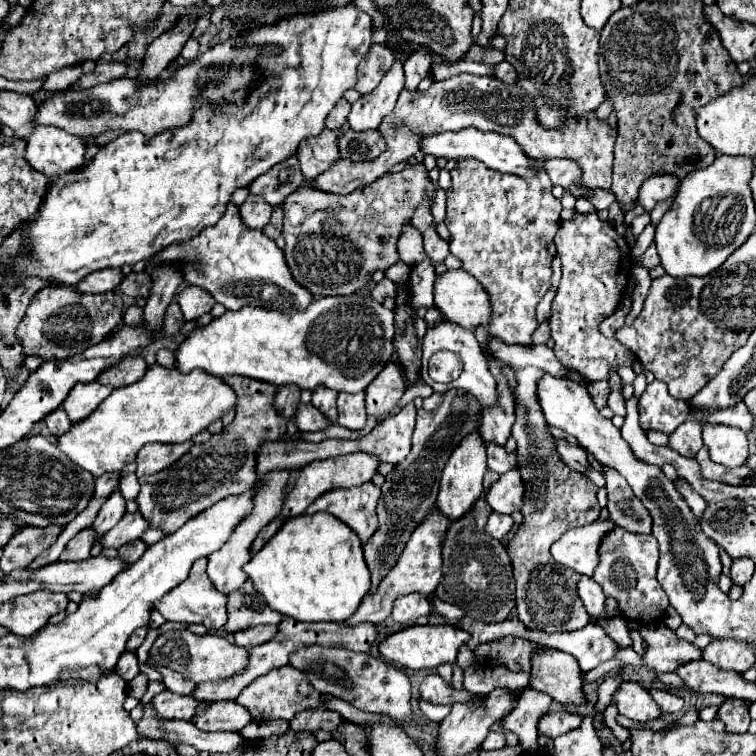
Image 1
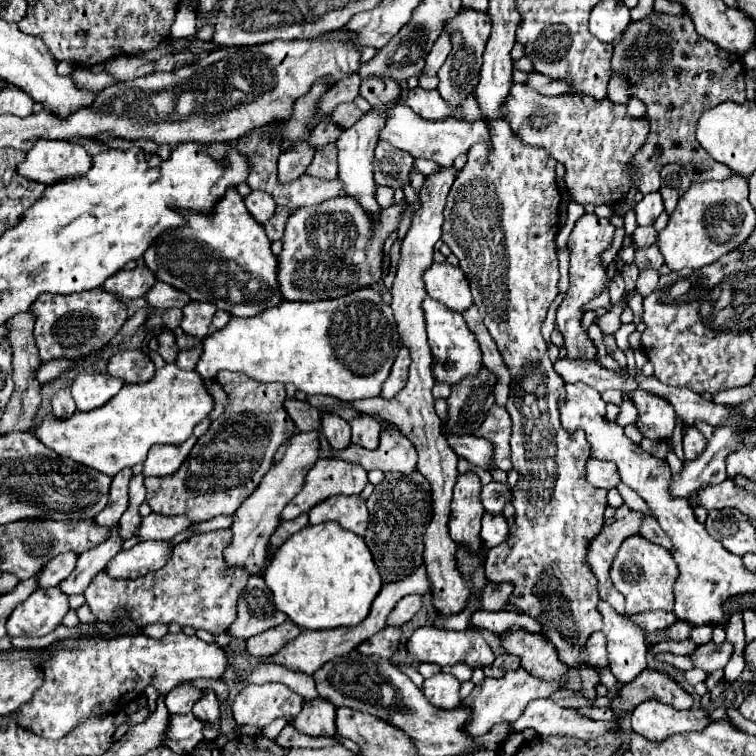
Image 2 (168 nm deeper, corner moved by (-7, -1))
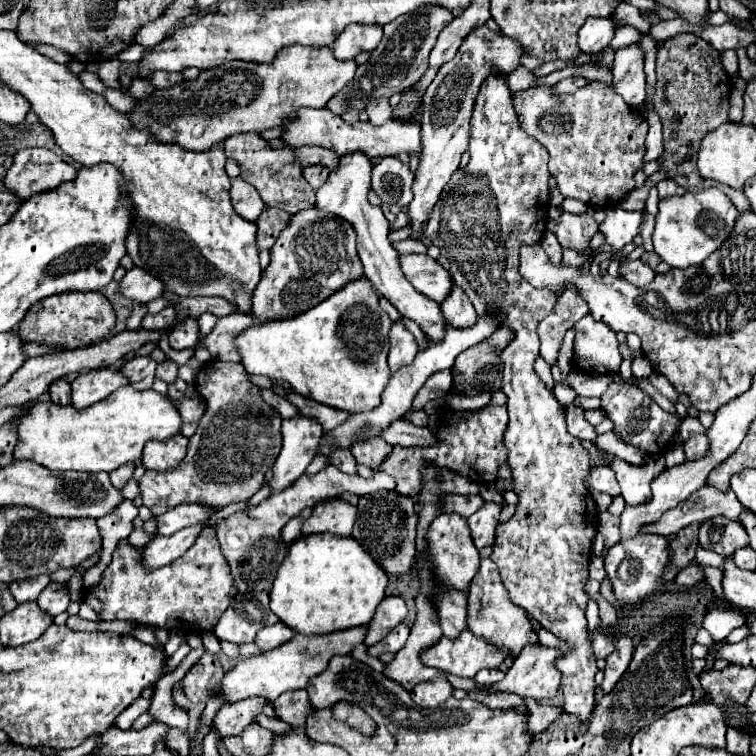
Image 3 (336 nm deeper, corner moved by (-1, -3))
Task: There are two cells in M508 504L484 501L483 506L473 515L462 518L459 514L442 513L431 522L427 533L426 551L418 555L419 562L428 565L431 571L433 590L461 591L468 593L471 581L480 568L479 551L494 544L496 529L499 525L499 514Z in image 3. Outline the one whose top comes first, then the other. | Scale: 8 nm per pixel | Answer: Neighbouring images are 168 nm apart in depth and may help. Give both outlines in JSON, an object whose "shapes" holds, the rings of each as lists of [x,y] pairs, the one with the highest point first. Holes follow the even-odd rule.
{"shapes":[[[[484,501],[483,506],[477,512],[467,517],[473,544],[478,548],[478,551],[488,546],[493,547],[496,529],[500,523],[499,514],[501,514],[503,507],[507,505],[505,501],[501,504]]],[[[439,514],[427,529],[425,539],[426,551],[418,555],[418,560],[428,565],[434,582],[433,590],[437,593],[440,591],[468,593],[471,581],[480,568],[480,555],[478,548],[473,544],[466,518],[459,514]]]]}

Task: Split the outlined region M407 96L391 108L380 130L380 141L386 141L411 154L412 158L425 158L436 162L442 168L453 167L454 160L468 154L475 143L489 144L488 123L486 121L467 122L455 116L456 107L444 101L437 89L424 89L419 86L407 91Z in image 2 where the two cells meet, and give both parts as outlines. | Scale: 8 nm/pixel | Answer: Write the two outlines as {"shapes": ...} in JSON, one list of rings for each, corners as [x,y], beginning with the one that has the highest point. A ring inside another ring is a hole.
{"shapes":[[[[419,86],[407,91],[402,100],[412,112],[424,120],[443,121],[455,118],[456,107],[444,101],[437,89],[424,89]]],[[[399,101],[397,106],[389,111],[379,138],[380,141],[389,142],[395,149],[411,154],[414,159],[425,158],[446,168],[453,167],[454,160],[462,154],[468,154],[475,143],[489,144],[489,131],[486,121],[467,122],[458,120],[457,117],[443,121],[424,120],[412,112],[403,101]]]]}

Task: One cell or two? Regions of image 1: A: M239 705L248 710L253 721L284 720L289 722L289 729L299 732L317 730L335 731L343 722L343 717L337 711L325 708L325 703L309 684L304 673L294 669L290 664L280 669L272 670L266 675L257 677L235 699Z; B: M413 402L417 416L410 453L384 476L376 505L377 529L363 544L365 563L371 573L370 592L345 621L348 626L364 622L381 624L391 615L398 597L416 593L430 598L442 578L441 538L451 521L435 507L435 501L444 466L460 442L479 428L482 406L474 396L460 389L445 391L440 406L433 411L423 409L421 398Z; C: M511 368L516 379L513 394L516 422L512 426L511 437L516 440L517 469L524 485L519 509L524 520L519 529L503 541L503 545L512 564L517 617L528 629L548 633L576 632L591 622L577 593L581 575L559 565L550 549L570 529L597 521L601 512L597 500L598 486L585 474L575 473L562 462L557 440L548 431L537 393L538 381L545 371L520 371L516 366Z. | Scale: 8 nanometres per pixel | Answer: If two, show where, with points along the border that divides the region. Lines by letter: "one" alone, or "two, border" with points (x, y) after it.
A: two, border (324, 708), (321, 706), (303, 708), (289, 722)
B: two, border (434, 505), (409, 536), (405, 547), (387, 575), (379, 581), (377, 587), (369, 594)
C: one

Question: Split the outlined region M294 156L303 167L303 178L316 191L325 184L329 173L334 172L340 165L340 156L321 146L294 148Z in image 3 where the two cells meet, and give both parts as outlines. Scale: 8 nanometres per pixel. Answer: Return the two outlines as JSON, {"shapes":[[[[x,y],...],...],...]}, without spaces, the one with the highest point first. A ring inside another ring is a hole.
{"shapes":[[[[301,146],[294,148],[294,156],[302,167],[321,165],[334,172],[340,165],[340,156],[336,152],[321,146]]],[[[321,165],[305,166],[303,167],[303,178],[307,180],[313,190],[321,188],[329,177],[330,170]]]]}

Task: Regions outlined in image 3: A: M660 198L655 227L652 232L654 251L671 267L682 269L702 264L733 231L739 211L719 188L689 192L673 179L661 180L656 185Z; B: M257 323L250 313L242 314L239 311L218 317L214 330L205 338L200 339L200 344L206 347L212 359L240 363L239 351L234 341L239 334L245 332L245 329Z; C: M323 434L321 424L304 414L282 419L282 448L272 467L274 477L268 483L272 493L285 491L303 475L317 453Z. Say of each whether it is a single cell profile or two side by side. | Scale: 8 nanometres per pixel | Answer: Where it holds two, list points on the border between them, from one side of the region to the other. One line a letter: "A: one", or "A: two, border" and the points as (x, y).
A: two, border (687, 191), (681, 195), (668, 195), (660, 199)
B: one
C: one

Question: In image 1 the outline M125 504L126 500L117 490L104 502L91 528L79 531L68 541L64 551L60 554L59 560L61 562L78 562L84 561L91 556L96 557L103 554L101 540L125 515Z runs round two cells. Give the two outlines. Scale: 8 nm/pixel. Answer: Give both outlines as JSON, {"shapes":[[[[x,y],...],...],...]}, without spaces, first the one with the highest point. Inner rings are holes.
{"shapes":[[[[117,490],[111,497],[104,502],[102,508],[96,516],[93,525],[91,526],[93,530],[93,543],[91,545],[91,556],[96,557],[103,554],[103,545],[101,540],[103,537],[107,536],[108,531],[113,529],[118,521],[126,513],[125,509],[126,500],[122,497],[119,490]]],[[[92,528],[79,531],[79,533],[76,533],[76,535],[65,545],[64,551],[60,554],[59,560],[61,562],[78,562],[90,558],[92,543]]]]}

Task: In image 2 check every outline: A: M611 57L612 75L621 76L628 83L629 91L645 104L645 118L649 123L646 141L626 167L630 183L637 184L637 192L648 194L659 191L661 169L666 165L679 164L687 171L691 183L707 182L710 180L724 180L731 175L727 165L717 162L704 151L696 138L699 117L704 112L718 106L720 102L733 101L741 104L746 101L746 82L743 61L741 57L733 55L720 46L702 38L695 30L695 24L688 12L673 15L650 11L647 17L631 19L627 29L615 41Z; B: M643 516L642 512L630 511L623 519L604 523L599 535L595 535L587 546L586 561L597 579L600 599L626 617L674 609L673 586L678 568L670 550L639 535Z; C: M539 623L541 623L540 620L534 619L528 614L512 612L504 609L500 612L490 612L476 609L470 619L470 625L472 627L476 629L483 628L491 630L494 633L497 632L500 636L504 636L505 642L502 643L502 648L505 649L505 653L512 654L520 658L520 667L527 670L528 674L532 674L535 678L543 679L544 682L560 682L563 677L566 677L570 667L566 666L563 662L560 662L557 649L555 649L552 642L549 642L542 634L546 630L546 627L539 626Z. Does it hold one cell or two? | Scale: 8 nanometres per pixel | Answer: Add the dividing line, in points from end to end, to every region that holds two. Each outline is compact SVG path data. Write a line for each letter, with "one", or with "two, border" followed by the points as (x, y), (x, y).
A: one
B: two, border (638, 535), (630, 535), (620, 544), (609, 569), (610, 580), (624, 598), (627, 615)
C: two, border (541, 633), (514, 626), (504, 635)

